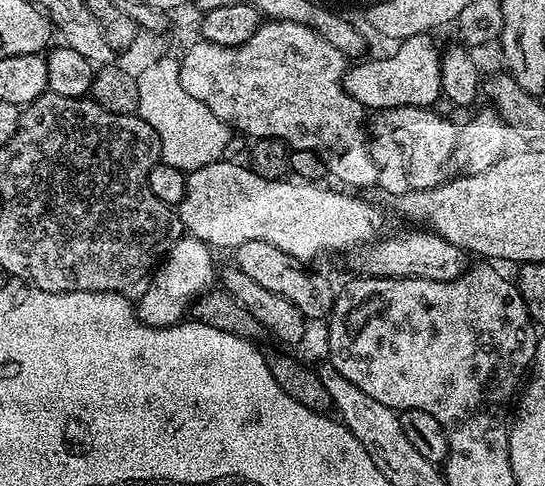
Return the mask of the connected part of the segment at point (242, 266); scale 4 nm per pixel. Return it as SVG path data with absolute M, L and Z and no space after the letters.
M245 241L235 248L235 265L247 277L252 277L263 289L271 289L271 293L279 293L279 297L287 297L291 305L295 305L305 314L306 320L324 320L333 310L335 286L325 275L312 275L302 260L291 257L291 253L283 253L268 241Z

